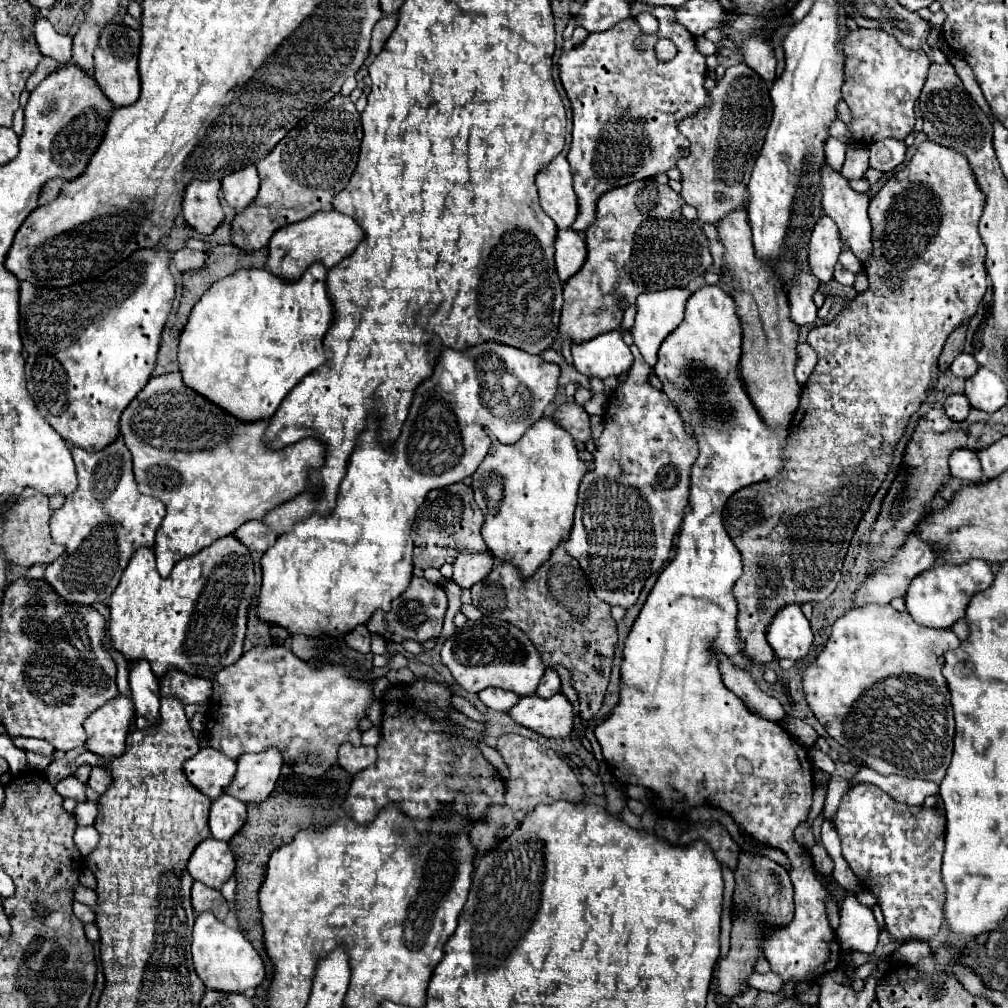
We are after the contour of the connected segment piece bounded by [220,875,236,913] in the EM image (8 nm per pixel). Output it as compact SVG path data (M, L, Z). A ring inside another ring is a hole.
M234 875L220 889L221 893L223 894L224 898L227 900L229 904L230 911L232 911L233 913L236 912L235 889L236 880Z

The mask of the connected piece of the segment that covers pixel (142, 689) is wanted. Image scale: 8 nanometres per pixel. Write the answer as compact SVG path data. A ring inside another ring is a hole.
M147 660L129 662L129 688L133 694L133 704L139 716L145 716L151 724L159 720L159 682L153 676Z

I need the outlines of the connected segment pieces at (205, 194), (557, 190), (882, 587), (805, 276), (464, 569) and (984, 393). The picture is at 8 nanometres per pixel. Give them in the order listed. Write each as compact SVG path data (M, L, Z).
M193 180L185 188L181 214L187 224L201 234L211 234L225 216L219 204L219 188L219 180Z
M563 154L551 160L537 178L535 184L539 188L541 208L555 220L557 228L569 228L579 212L577 196L571 186L571 168Z
M913 532L913 536L907 538L905 546L897 552L897 556L885 564L885 568L881 568L879 572L875 572L873 576L869 576L863 586L857 590L857 598L855 598L855 606L865 606L865 604L889 604L893 598L897 596L905 596L907 588L909 588L909 582L913 580L913 576L917 576L919 572L925 572L929 568L935 566L939 554L937 554L937 548L935 544L929 544L925 540L921 540L921 536L917 532Z
M807 270L797 276L797 284L789 292L791 320L797 326L813 324L817 318L817 306L813 304L813 298L811 298L815 288L819 288L819 280L811 274L811 270Z
M479 552L479 554L459 554L453 564L453 580L461 588L471 588L473 584L481 582L493 568L495 556L491 552Z
M981 366L965 384L965 396L973 408L993 414L1007 404L1007 386L997 372Z

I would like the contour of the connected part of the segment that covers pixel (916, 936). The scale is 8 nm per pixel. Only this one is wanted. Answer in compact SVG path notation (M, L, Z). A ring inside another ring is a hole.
M873 784L851 786L833 816L833 826L841 838L843 858L861 880L863 888L873 892L881 912L885 916L885 928L893 940L931 940L943 924L943 900L945 888L941 884L941 856L945 848L945 814L939 806L911 810L905 804L895 802Z

